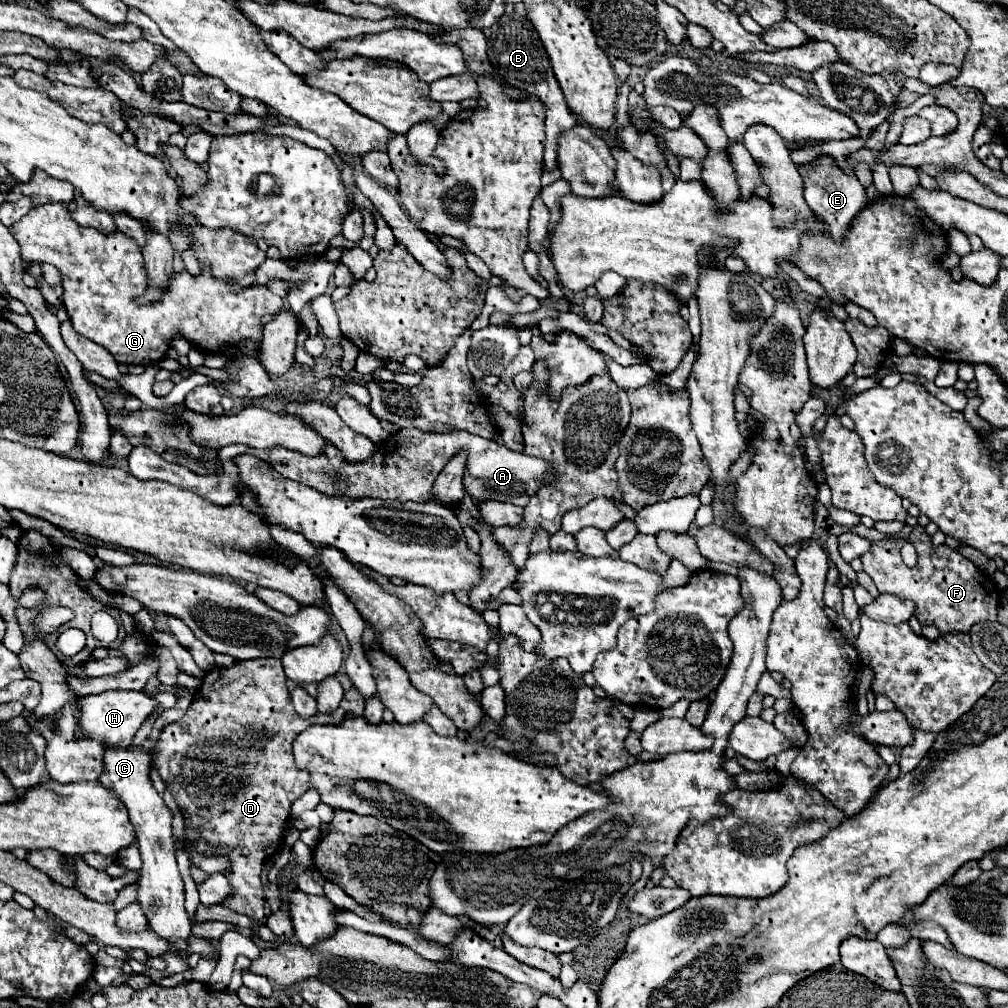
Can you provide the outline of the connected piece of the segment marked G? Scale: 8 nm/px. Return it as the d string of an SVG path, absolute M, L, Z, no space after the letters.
M47 204L37 206L27 216L23 216L15 226L11 228L11 234L21 246L21 258L23 262L49 262L61 272L61 286L65 292L63 306L71 318L73 328L89 338L91 342L103 346L113 354L113 358L119 364L157 364L165 352L171 346L171 340L175 332L181 332L193 346L205 350L205 352L219 352L225 350L231 344L237 344L243 338L251 338L259 344L263 326L261 316L269 312L277 312L283 304L281 296L275 296L265 286L251 286L247 290L241 290L235 294L231 286L225 282L219 282L211 276L209 268L203 268L199 276L191 276L187 272L173 274L169 282L169 290L163 294L161 302L155 302L151 306L141 304L139 298L147 290L147 276L143 270L143 256L141 250L121 232L115 234L103 234L95 228L83 228L79 226L67 212L65 204Z

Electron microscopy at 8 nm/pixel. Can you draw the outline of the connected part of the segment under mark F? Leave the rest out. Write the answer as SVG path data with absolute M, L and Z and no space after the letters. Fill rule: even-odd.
M913 526L911 534L907 538L891 538L891 540L879 540L879 542L871 542L871 548L861 556L863 562L863 570L871 576L871 580L875 582L879 592L887 592L887 594L895 594L899 598L907 598L913 600L917 604L917 620L921 626L935 626L941 634L951 634L951 632L963 632L969 634L969 626L989 620L995 622L997 620L997 606L999 606L999 590L995 588L995 584L991 582L989 576L985 576L983 572L979 572L979 568L963 558L959 552L951 550L949 546L933 546L931 538L925 534L923 526ZM905 542L911 542L917 550L917 566L915 568L907 568L901 560L901 548Z

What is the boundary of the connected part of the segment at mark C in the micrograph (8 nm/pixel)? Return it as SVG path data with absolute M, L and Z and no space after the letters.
M160 685L158 692L172 692L180 694L177 706L171 710L165 710L163 714L157 716L151 734L139 744L139 746L131 746L131 748L115 748L115 746L107 746L105 748L105 756L103 756L103 774L99 778L99 782L111 790L115 790L121 798L123 804L129 810L129 818L131 824L137 832L139 838L139 850L141 850L141 860L143 860L143 868L139 870L141 878L139 878L139 890L137 890L137 904L143 908L147 922L149 922L149 930L153 930L157 936L161 938L187 938L191 932L191 922L189 916L183 908L183 900L185 900L185 890L183 890L183 880L175 862L175 854L173 854L173 840L171 840L171 820L173 820L173 812L165 806L163 798L155 792L155 788L151 786L149 780L149 770L151 770L151 750L155 748L155 742L163 730L163 726L183 718L183 714L187 712L189 704L193 700L193 693L185 687L178 688L175 685Z

